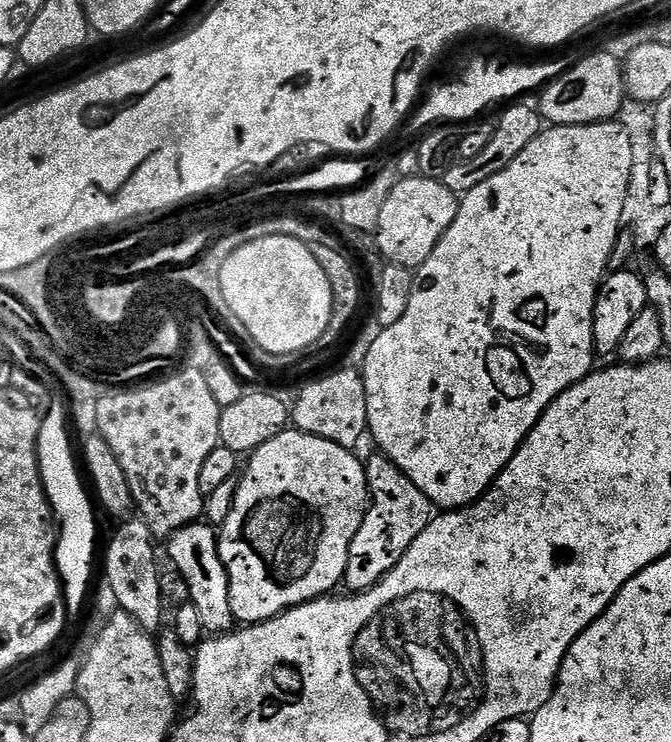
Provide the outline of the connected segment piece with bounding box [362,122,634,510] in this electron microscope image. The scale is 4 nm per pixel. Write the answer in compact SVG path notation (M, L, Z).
M623 123L561 124L559 126L545 127L541 131L540 136L534 138L534 142L530 142L530 146L526 146L526 150L522 150L522 154L518 154L518 158L514 158L514 162L510 162L510 166L506 166L506 170L502 170L499 174L494 174L494 178L482 182L479 186L474 186L474 190L470 190L462 197L458 214L454 218L454 222L450 222L450 230L446 230L446 234L442 234L438 246L434 246L434 254L430 254L430 258L426 258L426 262L422 262L419 268L415 269L414 290L410 290L410 303L406 305L406 314L402 314L402 318L398 318L398 322L394 322L394 326L380 328L377 331L377 336L373 338L372 345L369 346L368 353L364 356L364 368L362 367L364 389L366 390L368 432L370 436L376 439L376 444L380 447L377 449L383 455L391 458L394 466L398 466L398 470L402 470L402 474L406 474L406 478L410 478L410 482L414 482L414 486L418 486L418 490L422 490L422 494L426 494L426 498L430 498L437 509L455 510L465 508L467 504L472 504L475 500L479 500L492 487L493 482L500 475L500 471L510 462L510 458L515 452L519 450L520 443L528 437L530 430L540 420L541 414L566 389L574 386L577 382L583 380L589 372L593 371L592 356L595 357L597 355L596 347L594 346L594 306L596 305L596 296L600 293L600 286L604 283L604 277L609 271L608 263L614 258L615 240L622 233L622 208L623 202L626 200L627 186L630 184L631 168L633 166L634 157L630 134Z

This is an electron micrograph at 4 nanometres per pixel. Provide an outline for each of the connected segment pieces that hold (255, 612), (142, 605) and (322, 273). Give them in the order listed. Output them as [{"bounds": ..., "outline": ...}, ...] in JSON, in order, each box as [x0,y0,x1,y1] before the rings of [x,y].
[{"bounds":[218,430,370,625],"outline":[[[286,430],[270,442],[258,446],[258,450],[247,457],[246,467],[236,484],[236,497],[230,514],[225,518],[224,525],[219,529],[218,539],[220,541],[220,557],[226,566],[226,574],[230,578],[230,610],[233,621],[241,625],[260,624],[263,620],[269,620],[275,616],[281,616],[300,604],[311,600],[318,600],[321,596],[327,596],[333,591],[335,584],[339,585],[344,578],[344,571],[348,565],[350,554],[350,542],[354,534],[362,526],[365,514],[368,513],[370,493],[368,491],[368,469],[363,459],[356,457],[357,453],[351,448],[343,448],[340,444],[330,442],[326,438],[311,436],[299,430]]]},{"bounds":[103,518,166,634],"outline":[[[128,518],[121,524],[104,552],[103,579],[114,590],[119,611],[130,614],[149,634],[156,634],[161,631],[166,611],[160,585],[162,568],[156,565],[157,541],[143,518]]]},{"bounds":[220,236,332,357],"outline":[[[293,236],[262,237],[238,250],[234,250],[234,254],[230,254],[230,258],[226,258],[226,266],[222,266],[220,277],[222,278],[222,294],[226,294],[226,303],[230,306],[230,310],[234,310],[234,314],[238,314],[242,326],[246,326],[246,330],[250,330],[250,338],[254,338],[257,346],[270,354],[290,354],[295,357],[299,352],[306,351],[307,348],[313,347],[315,349],[320,343],[326,326],[330,326],[330,318],[332,317],[330,278],[326,278],[326,270],[322,270],[322,266],[318,266],[318,258],[314,258],[311,247]]]}]

